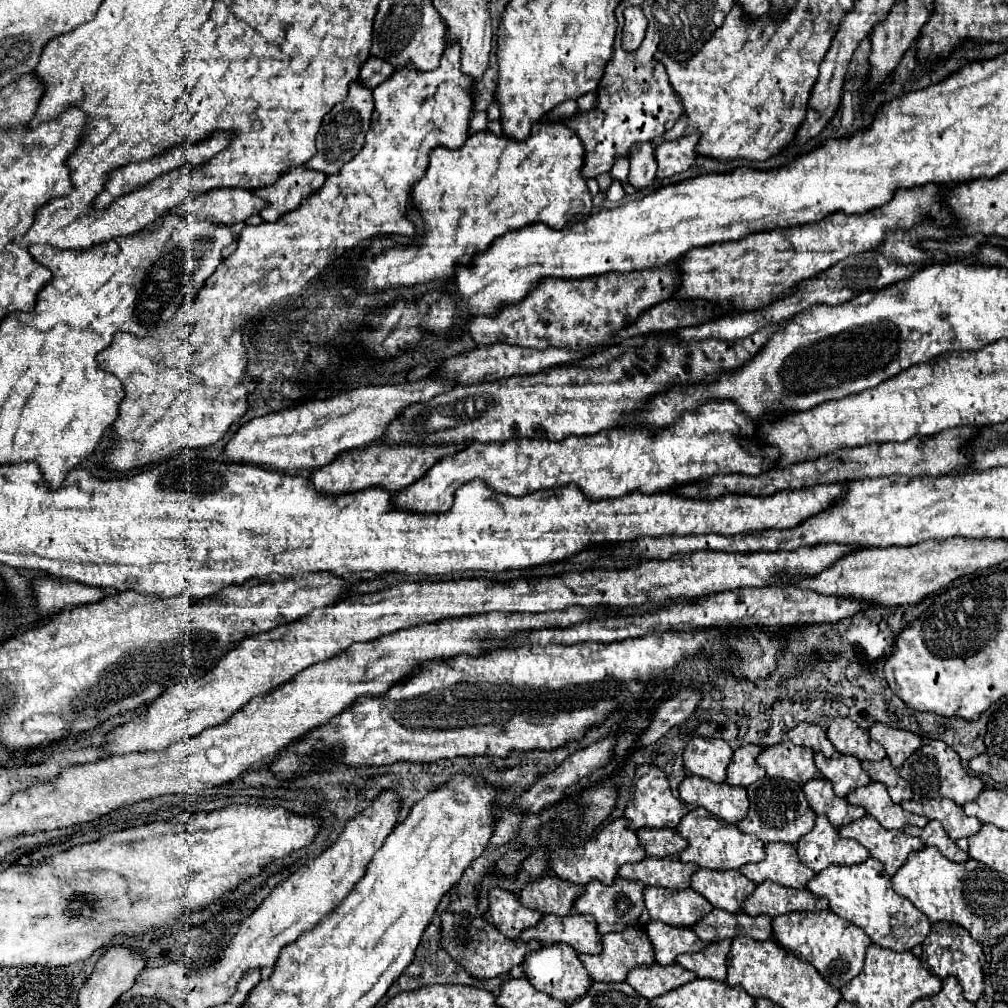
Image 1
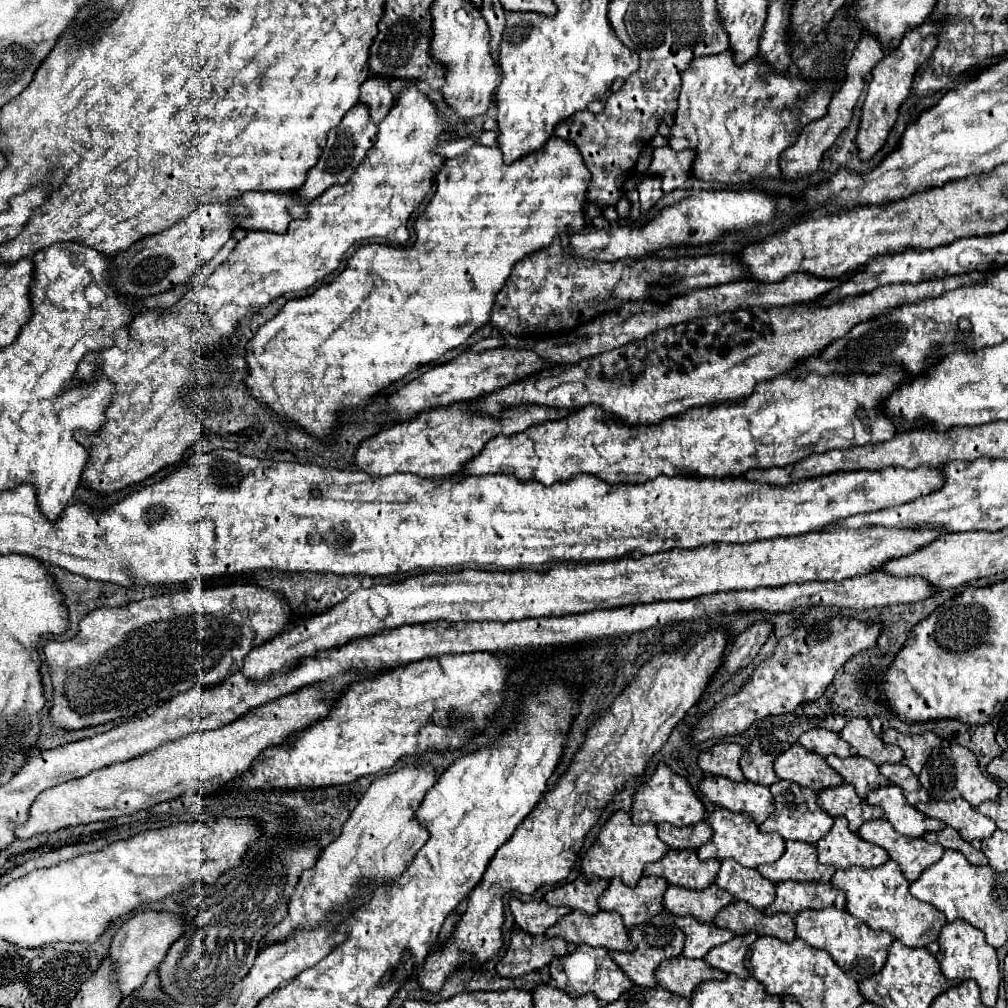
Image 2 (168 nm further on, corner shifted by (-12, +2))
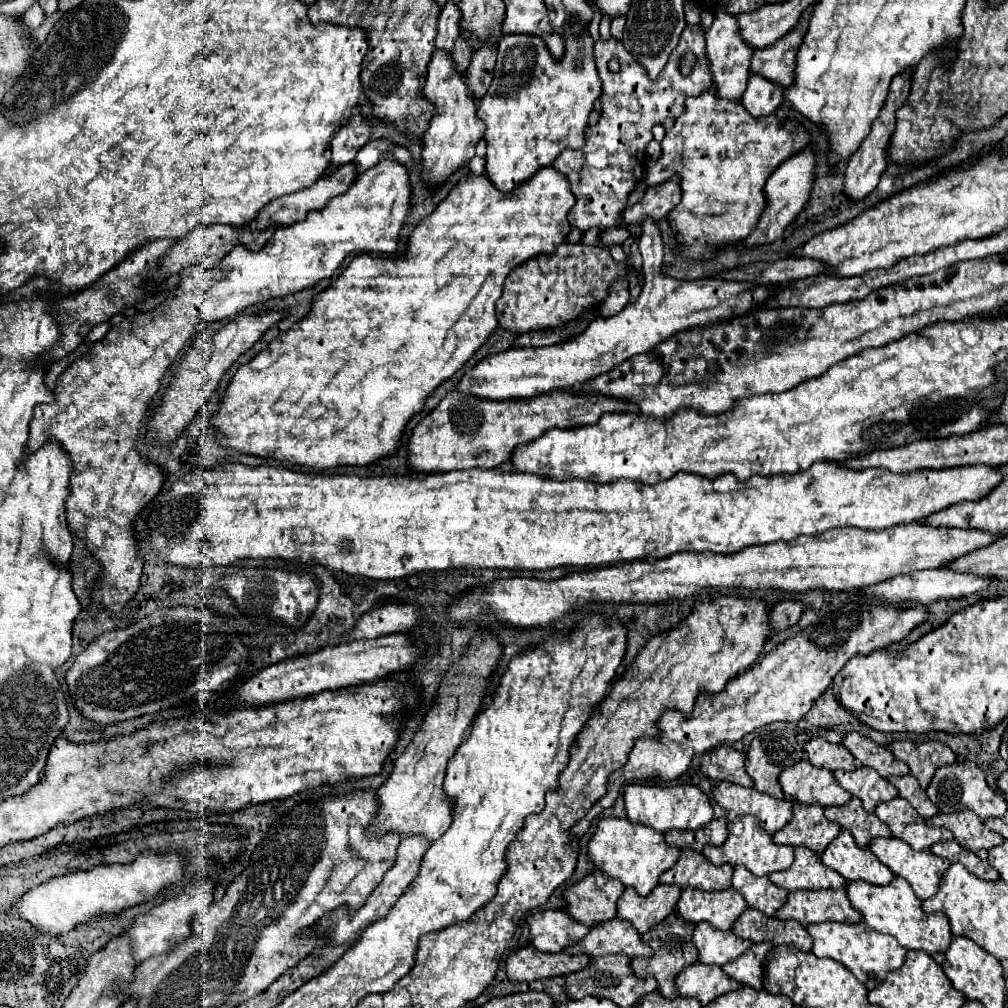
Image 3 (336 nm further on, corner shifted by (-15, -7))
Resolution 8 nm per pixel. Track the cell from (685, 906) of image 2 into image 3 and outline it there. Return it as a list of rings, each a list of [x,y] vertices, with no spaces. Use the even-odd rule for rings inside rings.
[[[684,888],[678,900],[678,914],[688,922],[710,922],[718,930],[732,930],[738,916],[748,908],[746,900],[734,890],[698,890]]]

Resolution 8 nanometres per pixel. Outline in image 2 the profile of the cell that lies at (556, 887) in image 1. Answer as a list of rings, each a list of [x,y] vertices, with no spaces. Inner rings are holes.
[[[581,874],[575,881],[559,885],[545,893],[545,901],[549,905],[565,905],[571,909],[579,909],[587,915],[593,915],[599,911],[597,897],[607,889],[609,881],[599,877],[585,877]]]

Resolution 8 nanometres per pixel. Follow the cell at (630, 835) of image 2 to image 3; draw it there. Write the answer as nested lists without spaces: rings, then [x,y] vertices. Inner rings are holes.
[[[602,818],[588,844],[588,854],[598,870],[632,886],[640,896],[648,896],[658,886],[658,876],[672,868],[680,856],[676,846],[666,846],[664,834],[650,826],[630,822],[628,818]]]

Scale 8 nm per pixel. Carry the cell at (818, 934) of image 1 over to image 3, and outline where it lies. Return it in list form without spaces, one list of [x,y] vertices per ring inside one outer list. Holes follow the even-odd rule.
[[[818,922],[806,926],[810,932],[814,946],[812,954],[818,958],[832,958],[840,964],[844,964],[868,990],[874,990],[878,984],[884,982],[886,974],[890,970],[896,970],[904,958],[906,958],[906,948],[898,944],[896,938],[886,936],[886,934],[876,934],[874,930],[868,930],[866,924],[844,924],[844,922]]]

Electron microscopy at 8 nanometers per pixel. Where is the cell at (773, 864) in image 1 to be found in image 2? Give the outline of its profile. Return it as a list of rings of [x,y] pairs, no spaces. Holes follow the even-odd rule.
[[[785,841],[785,853],[779,861],[769,865],[759,865],[757,871],[773,883],[791,879],[797,883],[817,881],[829,883],[835,869],[831,865],[821,865],[817,861],[815,845],[803,841]]]

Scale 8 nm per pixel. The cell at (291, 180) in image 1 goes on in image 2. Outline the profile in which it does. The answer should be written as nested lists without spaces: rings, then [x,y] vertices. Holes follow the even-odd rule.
[[[249,191],[241,197],[249,209],[249,217],[235,219],[245,229],[267,229],[285,233],[289,221],[307,217],[307,201],[299,199],[297,191]]]

